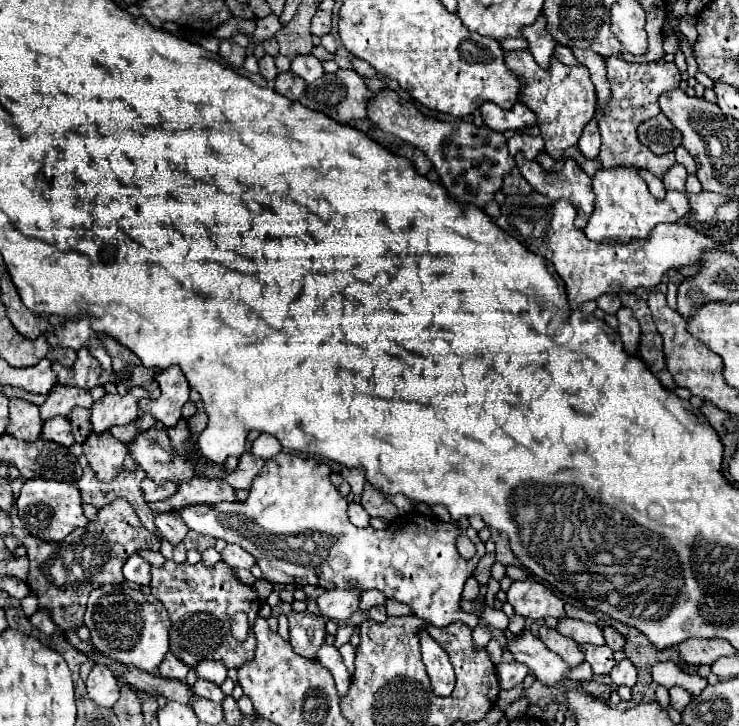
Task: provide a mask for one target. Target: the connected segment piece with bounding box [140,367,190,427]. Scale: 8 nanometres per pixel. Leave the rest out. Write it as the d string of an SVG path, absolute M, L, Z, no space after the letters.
M178 367L164 369L156 375L160 383L160 399L156 401L142 401L140 409L144 413L154 415L158 421L162 421L166 427L172 427L180 419L182 405L188 401L188 381L184 373Z

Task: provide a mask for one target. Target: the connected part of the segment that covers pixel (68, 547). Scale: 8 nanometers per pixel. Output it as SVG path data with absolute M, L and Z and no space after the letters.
M116 499L98 511L98 517L78 531L72 531L60 543L48 543L36 537L24 537L24 547L28 549L30 573L26 583L40 597L40 609L52 609L52 619L62 631L82 625L86 599L92 589L100 585L118 585L124 581L122 565L126 559L140 549L152 545L152 535L144 529L136 517L132 505L126 499Z

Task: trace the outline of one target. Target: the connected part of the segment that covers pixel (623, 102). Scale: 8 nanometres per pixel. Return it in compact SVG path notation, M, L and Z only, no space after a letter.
M620 57L604 59L608 67L608 81L612 85L612 101L606 109L606 115L598 121L602 133L602 147L600 147L600 163L604 169L630 165L636 169L648 169L652 175L662 177L676 161L674 153L654 155L648 147L644 147L637 137L640 123L658 115L658 97L662 91L676 89L680 85L680 71L674 63L666 63L664 59L652 63L628 63Z

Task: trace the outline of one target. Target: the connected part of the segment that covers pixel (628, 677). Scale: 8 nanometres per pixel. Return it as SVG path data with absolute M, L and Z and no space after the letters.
M622 659L622 661L618 661L618 663L612 667L610 677L612 677L614 685L634 687L634 683L636 683L636 667L632 665L630 659Z

